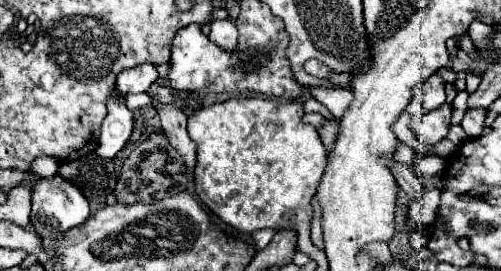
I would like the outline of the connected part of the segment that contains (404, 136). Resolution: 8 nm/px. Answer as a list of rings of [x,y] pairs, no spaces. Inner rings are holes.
[[[401,113],[401,117],[395,121],[395,135],[403,143],[411,143],[411,117],[409,113]]]

